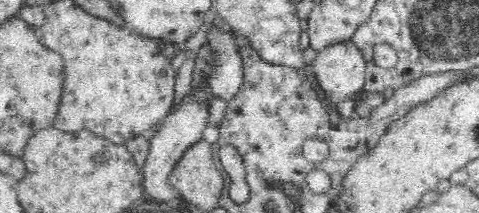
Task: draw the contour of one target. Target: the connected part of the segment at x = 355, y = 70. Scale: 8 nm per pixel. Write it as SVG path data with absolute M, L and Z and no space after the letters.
M352 38L326 45L318 53L312 68L331 104L337 104L351 94L360 97L363 92L367 61L364 50Z

